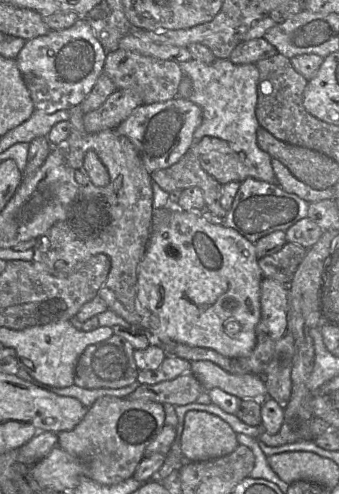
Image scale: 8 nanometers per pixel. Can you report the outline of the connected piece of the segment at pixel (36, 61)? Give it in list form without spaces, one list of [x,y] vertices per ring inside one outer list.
[[[84,17],[64,30],[27,40],[16,57],[18,69],[30,92],[36,110],[47,114],[80,105],[103,73],[107,51],[95,37]]]

